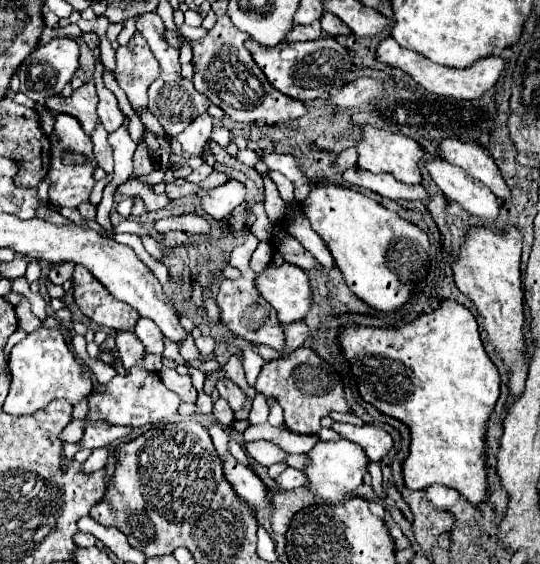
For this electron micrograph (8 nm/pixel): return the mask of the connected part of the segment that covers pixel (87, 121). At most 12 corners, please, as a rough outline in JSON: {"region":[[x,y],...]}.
{"region":[[86,81],[70,97],[48,97],[46,109],[66,113],[92,133],[98,121],[96,87]]}

